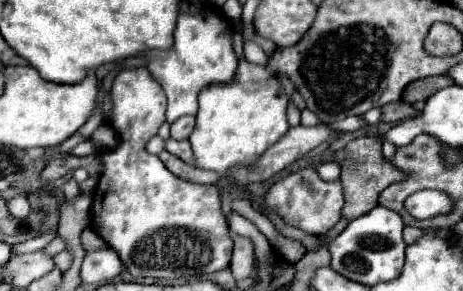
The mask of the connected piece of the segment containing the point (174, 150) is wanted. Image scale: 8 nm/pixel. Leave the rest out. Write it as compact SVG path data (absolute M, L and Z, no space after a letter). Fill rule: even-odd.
M168 138L166 140L166 150L170 154L178 156L180 160L184 160L186 164L196 166L196 160L194 160L194 154L192 154L192 148L190 148L190 142L188 140L172 140L172 138Z

